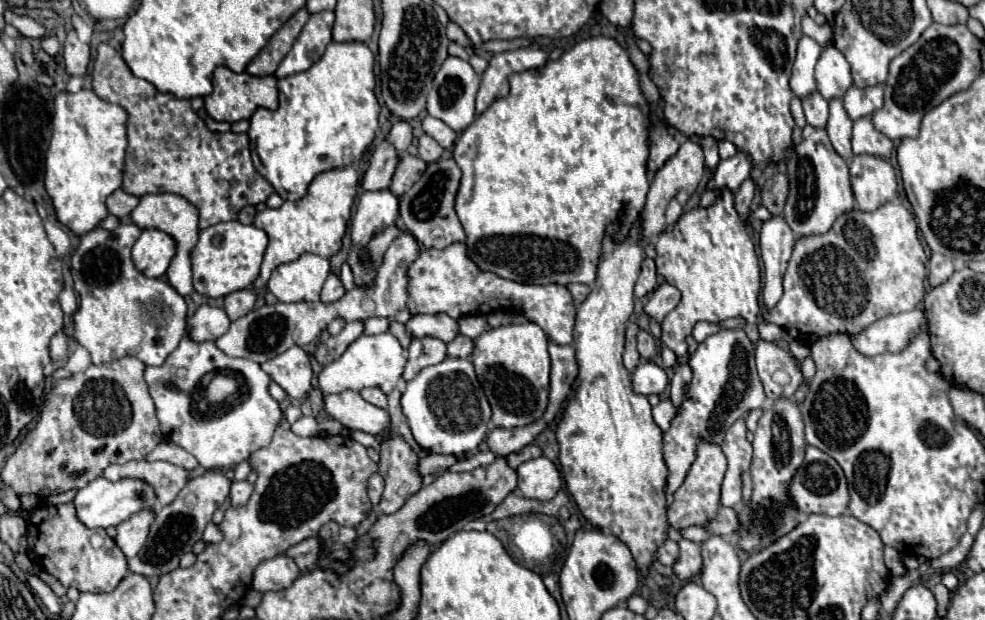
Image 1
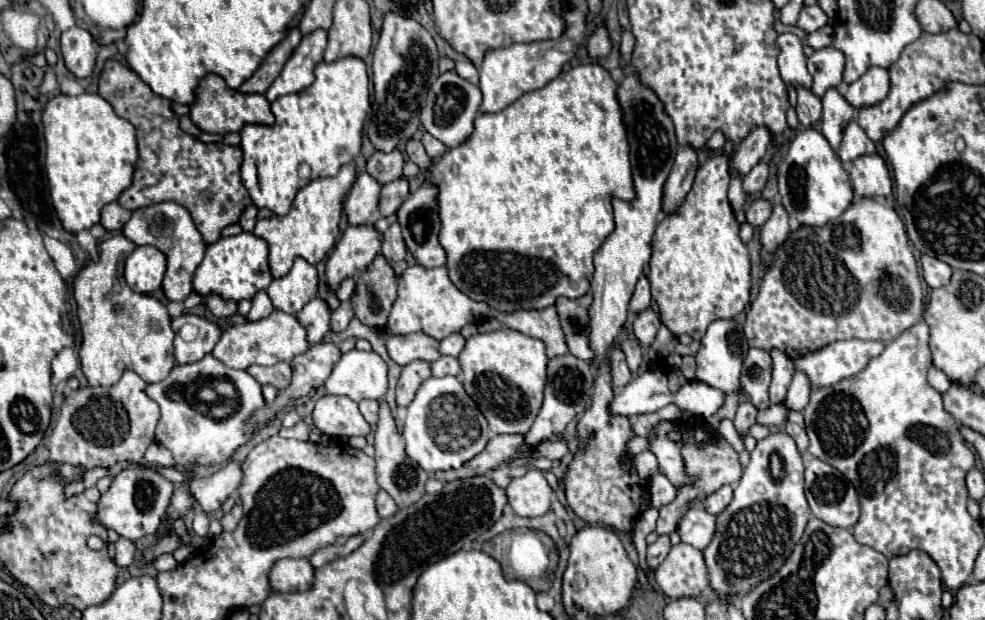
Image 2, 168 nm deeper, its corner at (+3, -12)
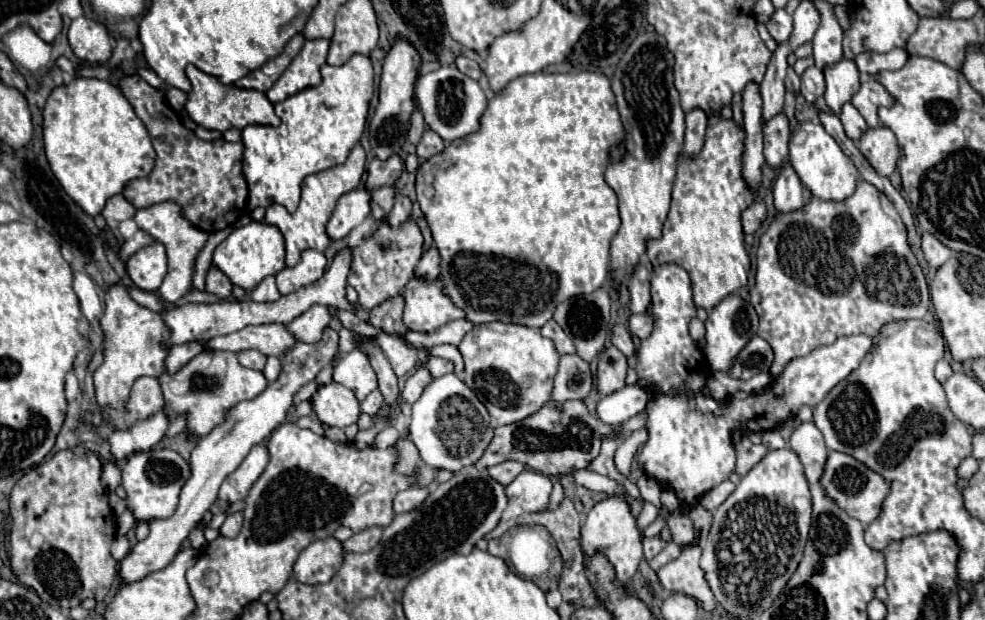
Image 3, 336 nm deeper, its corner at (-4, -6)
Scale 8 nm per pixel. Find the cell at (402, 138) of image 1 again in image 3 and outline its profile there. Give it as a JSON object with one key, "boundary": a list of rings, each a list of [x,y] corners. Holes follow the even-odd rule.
{"boundary":[[[391,155],[387,161],[373,159],[369,169],[367,169],[365,189],[367,191],[375,191],[379,187],[393,185],[399,179],[401,173],[403,173],[403,161],[401,161],[399,155]]]}

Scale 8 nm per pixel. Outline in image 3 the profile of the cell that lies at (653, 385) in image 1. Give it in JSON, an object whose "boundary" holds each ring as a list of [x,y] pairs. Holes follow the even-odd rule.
{"boundary":[[[639,385],[623,387],[611,395],[605,395],[597,403],[597,417],[603,425],[609,425],[609,427],[623,425],[625,421],[641,413],[649,399],[651,399],[651,393]]]}

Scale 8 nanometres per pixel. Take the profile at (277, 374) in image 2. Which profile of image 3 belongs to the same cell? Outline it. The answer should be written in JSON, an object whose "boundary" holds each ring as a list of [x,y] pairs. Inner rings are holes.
{"boundary":[[[239,351],[237,359],[241,365],[249,367],[249,369],[257,369],[261,371],[265,367],[265,355],[259,351]]]}

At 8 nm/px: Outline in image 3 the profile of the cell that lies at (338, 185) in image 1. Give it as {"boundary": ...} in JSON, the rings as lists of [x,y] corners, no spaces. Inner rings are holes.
{"boundary":[[[357,143],[351,149],[351,153],[349,153],[349,157],[347,157],[347,161],[343,165],[335,165],[331,169],[325,169],[325,171],[319,171],[315,175],[305,177],[305,181],[303,181],[303,193],[301,193],[301,203],[299,203],[299,207],[297,207],[295,213],[289,213],[281,205],[271,205],[267,209],[265,223],[279,227],[279,231],[285,237],[285,251],[287,251],[287,265],[289,267],[293,267],[295,263],[299,263],[301,253],[305,249],[325,251],[325,247],[331,243],[331,239],[325,233],[325,225],[327,225],[327,221],[329,221],[329,217],[331,217],[331,213],[333,213],[339,197],[345,195],[347,191],[353,191],[361,183],[363,173],[365,173],[365,151]]]}

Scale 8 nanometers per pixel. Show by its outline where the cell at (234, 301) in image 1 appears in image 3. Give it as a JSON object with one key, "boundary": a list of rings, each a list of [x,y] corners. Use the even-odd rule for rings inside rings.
{"boundary":[[[213,265],[207,273],[207,279],[205,279],[205,291],[227,299],[227,297],[231,297],[231,281],[227,279],[227,275],[223,275],[223,271],[219,271]]]}

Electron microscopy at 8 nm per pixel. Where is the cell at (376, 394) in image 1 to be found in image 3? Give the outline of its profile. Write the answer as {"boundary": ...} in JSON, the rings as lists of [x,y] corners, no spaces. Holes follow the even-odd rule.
{"boundary":[[[375,389],[375,391],[371,391],[371,393],[367,395],[367,399],[361,403],[361,411],[369,413],[369,415],[377,415],[379,409],[383,407],[383,403],[385,403],[385,399],[383,399],[381,391]]]}

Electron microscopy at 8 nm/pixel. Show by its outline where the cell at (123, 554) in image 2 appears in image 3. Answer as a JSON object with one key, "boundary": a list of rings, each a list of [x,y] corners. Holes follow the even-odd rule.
{"boundary":[[[115,537],[113,545],[111,545],[111,555],[115,561],[121,561],[125,555],[129,553],[129,541],[127,537]]]}

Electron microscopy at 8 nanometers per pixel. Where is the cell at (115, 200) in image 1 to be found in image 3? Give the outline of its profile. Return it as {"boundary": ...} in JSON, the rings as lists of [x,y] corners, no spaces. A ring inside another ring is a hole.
{"boundary":[[[119,193],[107,201],[107,205],[103,209],[103,217],[105,217],[109,229],[117,229],[117,225],[125,219],[131,219],[135,215],[135,211],[137,209]]]}

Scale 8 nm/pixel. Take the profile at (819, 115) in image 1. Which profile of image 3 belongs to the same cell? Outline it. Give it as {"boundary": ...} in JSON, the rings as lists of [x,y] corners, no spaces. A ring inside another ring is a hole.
{"boundary":[[[815,65],[807,67],[805,73],[801,75],[801,95],[809,101],[815,103],[821,95],[825,93],[825,79],[823,79],[823,71]]]}

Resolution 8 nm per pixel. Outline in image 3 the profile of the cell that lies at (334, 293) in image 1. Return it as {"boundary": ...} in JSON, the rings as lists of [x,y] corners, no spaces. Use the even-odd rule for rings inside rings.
{"boundary":[[[313,305],[303,315],[293,319],[287,325],[287,331],[295,335],[295,341],[299,343],[317,343],[321,339],[323,329],[329,325],[331,313],[325,305]]]}

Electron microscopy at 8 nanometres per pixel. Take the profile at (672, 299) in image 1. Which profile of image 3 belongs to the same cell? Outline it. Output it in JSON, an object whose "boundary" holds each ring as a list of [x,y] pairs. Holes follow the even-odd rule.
{"boundary":[[[631,315],[629,317],[629,331],[637,339],[645,339],[653,329],[653,319],[649,315]]]}

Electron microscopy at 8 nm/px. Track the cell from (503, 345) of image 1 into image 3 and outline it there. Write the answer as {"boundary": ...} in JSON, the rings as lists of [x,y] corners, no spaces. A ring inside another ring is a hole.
{"boundary":[[[499,321],[475,325],[459,343],[459,351],[465,359],[467,387],[475,391],[479,401],[487,407],[489,415],[497,421],[497,425],[523,421],[525,417],[537,413],[551,399],[559,353],[555,351],[555,343],[539,335],[537,329]],[[523,375],[533,375],[535,385],[523,389]]]}

